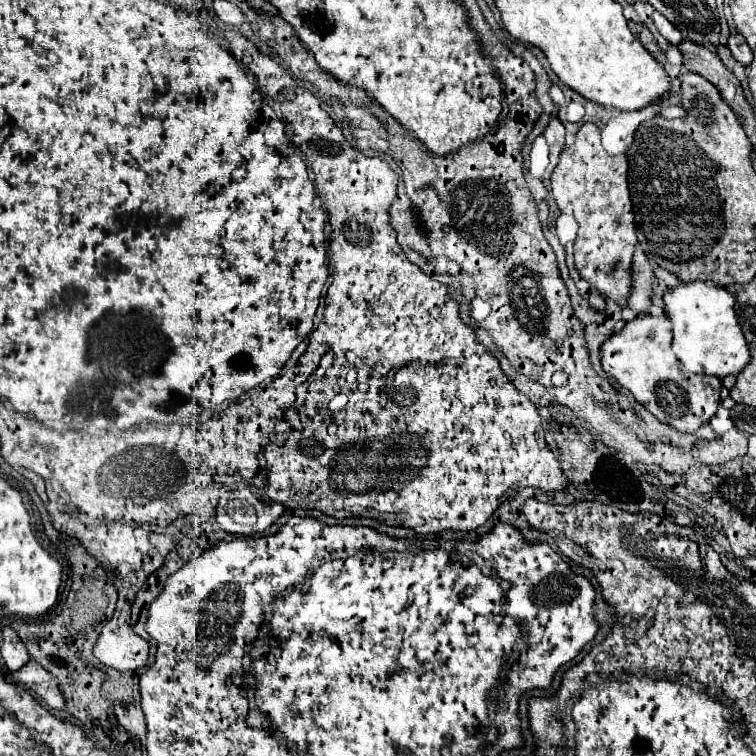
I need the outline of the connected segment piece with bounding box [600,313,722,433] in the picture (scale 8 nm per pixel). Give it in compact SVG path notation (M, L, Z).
M642 313L600 345L602 369L614 377L620 387L628 389L634 399L644 405L646 411L650 411L658 421L672 429L694 433L716 415L722 381L712 375L688 371L672 353L670 343L672 329L668 325L668 317L652 317Z

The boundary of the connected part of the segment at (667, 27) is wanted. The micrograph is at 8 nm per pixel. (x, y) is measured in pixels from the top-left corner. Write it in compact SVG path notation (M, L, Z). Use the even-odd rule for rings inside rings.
M654 13L654 25L656 25L656 29L660 31L660 35L662 35L670 45L680 45L680 43L682 43L680 31L678 31L666 17L662 17L660 13Z

